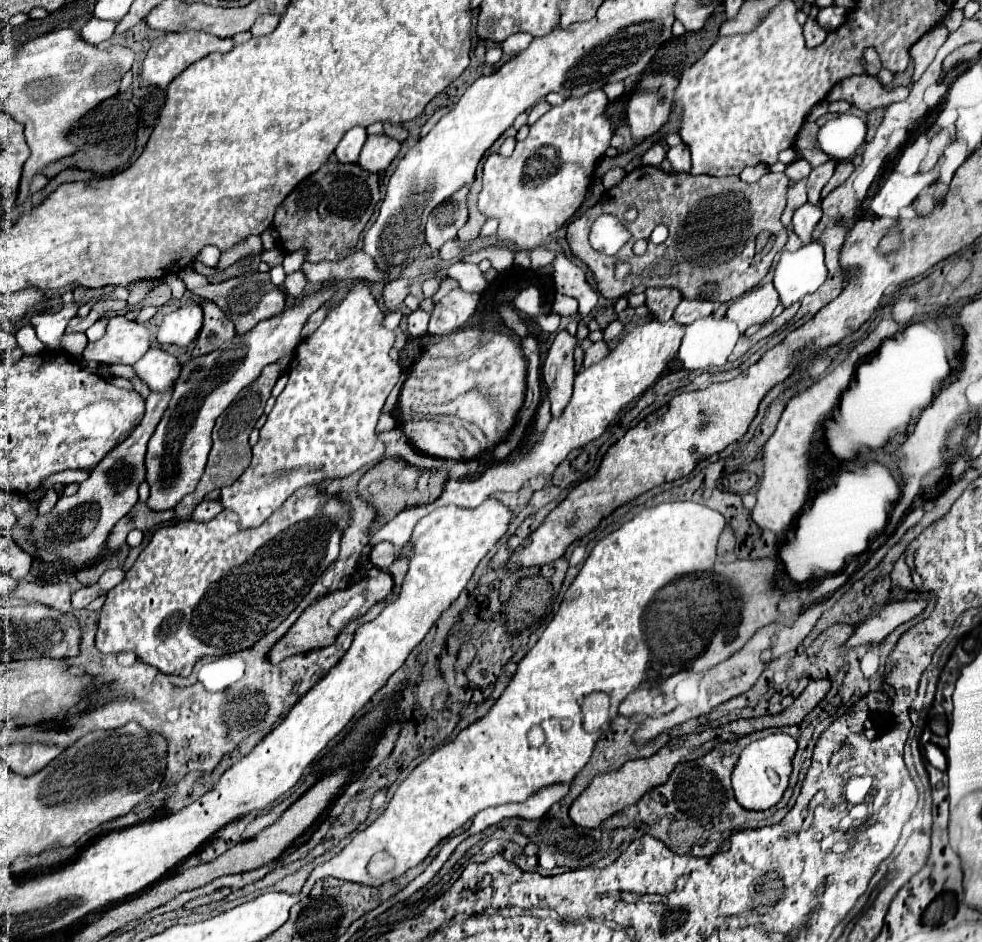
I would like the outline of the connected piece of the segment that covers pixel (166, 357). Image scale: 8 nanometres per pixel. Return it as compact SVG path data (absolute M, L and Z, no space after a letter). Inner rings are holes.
M152 344L150 350L144 354L144 358L140 358L140 362L134 364L134 370L154 392L162 392L170 388L180 374L176 356L168 354L156 344Z

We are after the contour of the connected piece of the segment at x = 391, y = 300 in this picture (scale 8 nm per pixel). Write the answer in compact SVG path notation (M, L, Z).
M396 278L384 286L384 306L388 310L396 310L408 294L410 294L410 280Z

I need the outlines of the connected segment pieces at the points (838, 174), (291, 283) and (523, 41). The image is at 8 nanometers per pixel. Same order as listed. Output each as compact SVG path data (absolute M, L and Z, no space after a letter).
M842 160L842 162L836 162L836 168L834 168L834 176L828 180L828 184L822 188L822 198L828 196L836 186L840 186L850 174L854 172L854 164L850 160Z
M296 270L296 272L292 272L292 274L286 276L286 280L284 280L284 290L286 290L290 296L300 298L302 292L304 292L304 288L306 288L306 284L308 284L308 280L306 280L304 272L302 272L302 270Z
M518 32L518 34L510 36L508 40L504 40L504 44L502 44L502 50L504 50L504 54L518 54L518 52L522 52L522 50L524 50L524 48L526 48L530 42L532 42L530 34Z

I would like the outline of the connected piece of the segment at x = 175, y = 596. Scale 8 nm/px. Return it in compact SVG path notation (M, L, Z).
M304 486L304 488L296 490L258 528L240 528L238 516L234 512L230 512L230 510L222 510L210 522L184 520L184 522L178 522L174 526L164 526L164 528L160 528L154 534L150 544L140 552L140 556L136 558L134 566L126 572L126 578L114 590L110 590L110 594L106 596L106 602L104 602L102 612L100 612L98 632L96 632L96 648L102 654L116 654L116 652L124 652L124 650L134 650L138 660L142 660L144 664L150 664L150 666L158 668L160 672L164 672L164 674L178 674L178 676L190 676L194 664L202 656L224 656L224 654L230 654L230 652L238 652L238 650L250 648L258 638L262 638L266 632L274 630L298 606L298 602L302 600L302 590L304 590L304 596L306 596L310 592L312 584L322 576L322 572L338 558L340 538L342 538L342 532L348 526L350 526L350 506L340 496L328 496L328 494L320 492L318 486Z

